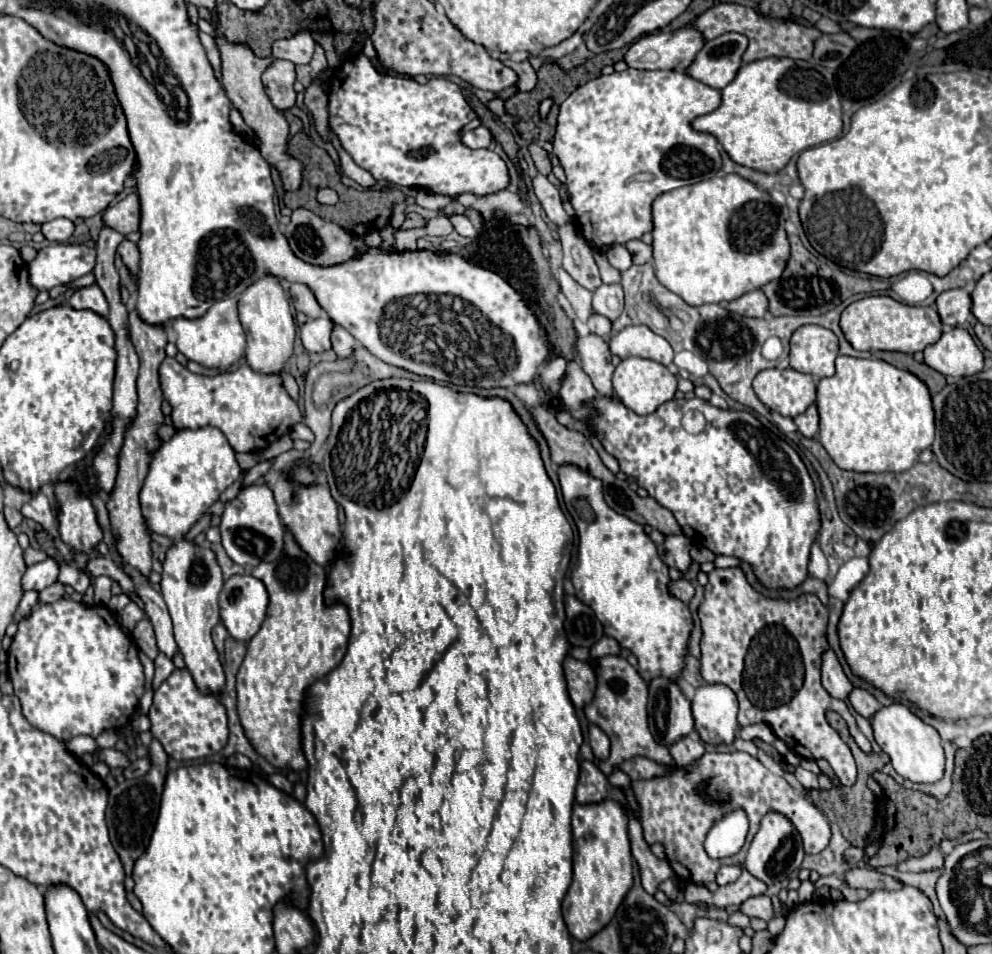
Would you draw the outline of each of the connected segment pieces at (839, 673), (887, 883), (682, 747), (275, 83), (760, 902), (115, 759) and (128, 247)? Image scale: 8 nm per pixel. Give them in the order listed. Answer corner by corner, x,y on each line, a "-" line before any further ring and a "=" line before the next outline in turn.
827,650
823,654
823,666
821,666
821,672
823,672
823,688
833,696
833,698
839,698
839,700
847,700
849,692
851,692
851,682
847,680
847,676
843,674
843,668
837,660
837,656
833,654
833,650
=
851,868
847,874
845,874
845,882
853,888
865,888
865,890
877,890
877,888
883,888
883,890
897,890
903,886
903,882
899,882
897,878
893,876
887,876
887,874
881,874
877,872
875,868
=
683,736
683,740
679,740
679,744
671,744
669,752
677,766
687,766
687,764
695,762
699,756
703,756
705,748
695,736
=
273,60
263,72
263,86
277,110
295,106
295,66
287,60
=
753,896
753,898
747,898
745,902
741,904
739,912
747,914
749,918
763,918
763,920
771,920
775,918
775,912
773,912
773,902
769,896
=
97,748
97,754
99,754
99,760
105,762
109,768
125,768
125,766
129,766
127,756
123,752
119,752
119,750
=
123,240
117,248
117,252
121,254
123,258
123,264
127,266
131,278
137,280
137,272
139,272
139,250
137,250
137,244
129,242
129,240

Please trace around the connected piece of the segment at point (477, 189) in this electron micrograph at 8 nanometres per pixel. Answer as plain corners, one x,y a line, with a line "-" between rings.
365,54
345,60
331,78
329,92
329,126
339,136
343,148
351,154
353,162
373,174
375,180
385,180
395,186
425,188
437,194
457,196
463,192
491,194
503,190
509,182
505,162
487,150
471,150
461,144
459,130
471,122
475,112
461,94
461,88
447,78
431,78
425,86
413,78
393,76
379,72

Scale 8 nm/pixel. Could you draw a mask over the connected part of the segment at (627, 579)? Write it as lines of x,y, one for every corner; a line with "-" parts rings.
561,466
559,482
569,510
575,500
585,498
597,516
595,522
585,522
575,514
575,524
579,528
577,566
571,574
575,596
595,612
607,636
615,638
621,648
637,656
639,674
645,682
655,676
667,676
677,682
683,670
683,656
693,620
687,604
673,598
667,590
667,564
659,558
657,546
641,524
619,516
607,506
601,480
575,466

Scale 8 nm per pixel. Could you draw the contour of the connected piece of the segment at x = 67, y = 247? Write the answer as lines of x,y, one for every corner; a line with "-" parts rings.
53,244
53,246
41,248
37,258
29,262
29,280
37,290
51,290
53,286
67,284
93,270
95,254
97,254
95,248
89,248
85,244

